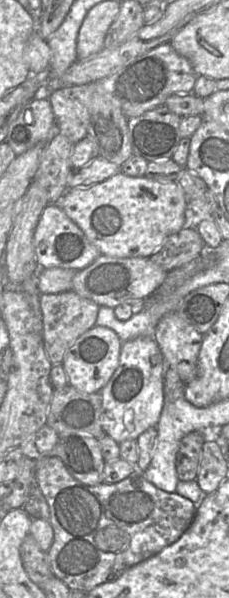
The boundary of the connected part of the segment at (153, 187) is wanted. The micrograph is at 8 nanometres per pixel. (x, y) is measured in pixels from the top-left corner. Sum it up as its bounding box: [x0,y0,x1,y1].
[55,172,188,258]

